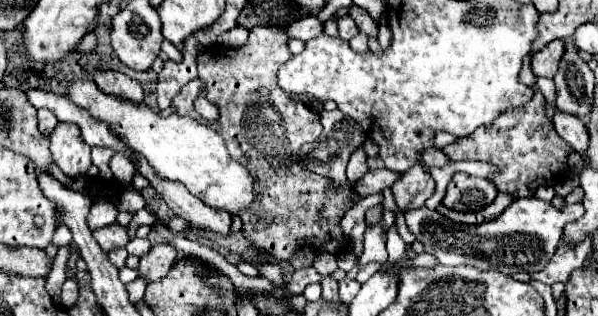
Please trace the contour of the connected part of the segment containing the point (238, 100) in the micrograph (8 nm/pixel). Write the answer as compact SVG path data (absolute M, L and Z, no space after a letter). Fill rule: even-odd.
M252 27L248 43L242 47L206 47L204 53L198 55L200 75L186 83L172 99L176 115L192 117L218 131L226 141L230 157L246 165L256 179L256 199L240 213L244 221L242 235L254 249L278 261L290 261L302 247L311 247L317 254L348 249L350 237L342 231L340 219L360 201L354 199L354 203L346 203L352 183L344 183L342 189L330 195L330 179L298 165L302 145L316 141L322 133L322 125L316 111L292 99L276 83L276 71L292 57L286 41L288 37L278 27ZM202 85L208 89L206 99L218 107L220 117L216 121L206 121L194 107ZM268 159L276 159L276 167Z

